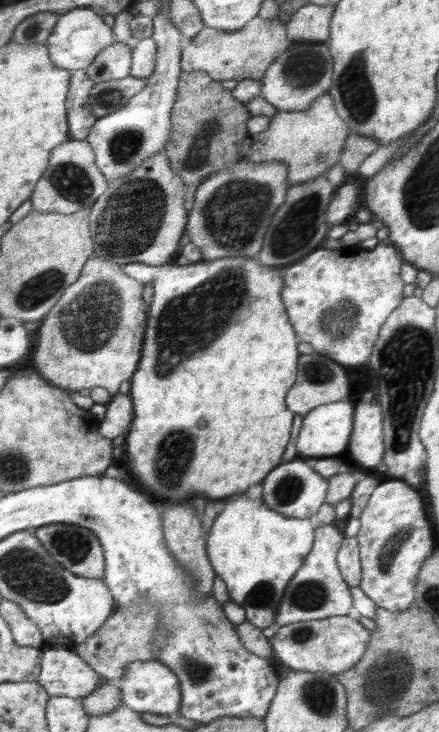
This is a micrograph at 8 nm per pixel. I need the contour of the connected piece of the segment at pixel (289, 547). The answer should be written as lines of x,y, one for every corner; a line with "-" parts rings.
245,494
226,500
224,510
216,516
210,535
206,539
206,554
214,569
215,576
225,583
234,603
244,608
246,621
260,630
270,626
276,620
276,612
280,608
280,600
284,596
286,586
294,578
294,574
304,564
304,558
312,550
315,542
315,526
309,518
292,518
270,510
262,498
252,500

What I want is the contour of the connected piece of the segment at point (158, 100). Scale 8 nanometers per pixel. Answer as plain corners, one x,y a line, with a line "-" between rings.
156,14
152,18
152,25
154,32
151,37
157,44
157,54
154,70
148,77
144,89
136,93
118,111
96,119
91,126
91,132
88,132
85,138
94,151
96,166
104,174
108,184
128,175
150,155
164,149
170,138
171,112
182,72
181,50
186,41
166,14

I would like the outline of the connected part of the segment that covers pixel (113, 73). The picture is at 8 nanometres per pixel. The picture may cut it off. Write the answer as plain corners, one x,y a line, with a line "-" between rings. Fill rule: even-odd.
114,42
85,68
86,74
94,84
128,77
132,74
133,48
132,44

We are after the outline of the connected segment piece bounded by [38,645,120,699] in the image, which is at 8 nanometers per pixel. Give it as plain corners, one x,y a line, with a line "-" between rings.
45,646
43,654
38,682
50,696
81,699
106,681
120,688
120,680
106,680
98,675
72,646

